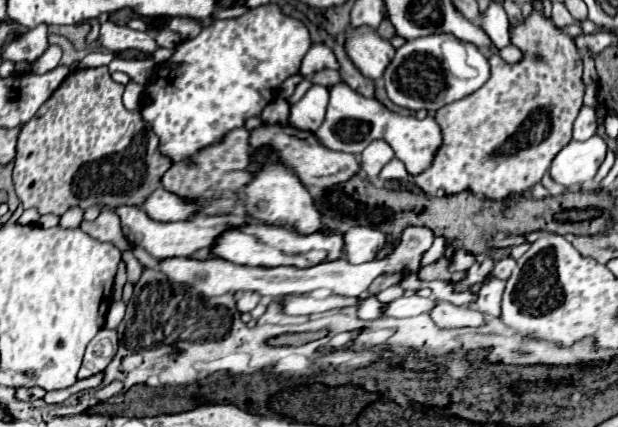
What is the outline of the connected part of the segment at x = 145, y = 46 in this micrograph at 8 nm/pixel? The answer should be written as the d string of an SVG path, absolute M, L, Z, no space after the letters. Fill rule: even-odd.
M110 20L100 26L98 40L110 52L120 52L120 50L134 48L134 50L152 54L158 48L156 42L154 42L154 38L148 32L138 32L138 30L132 30L128 26L114 24Z

